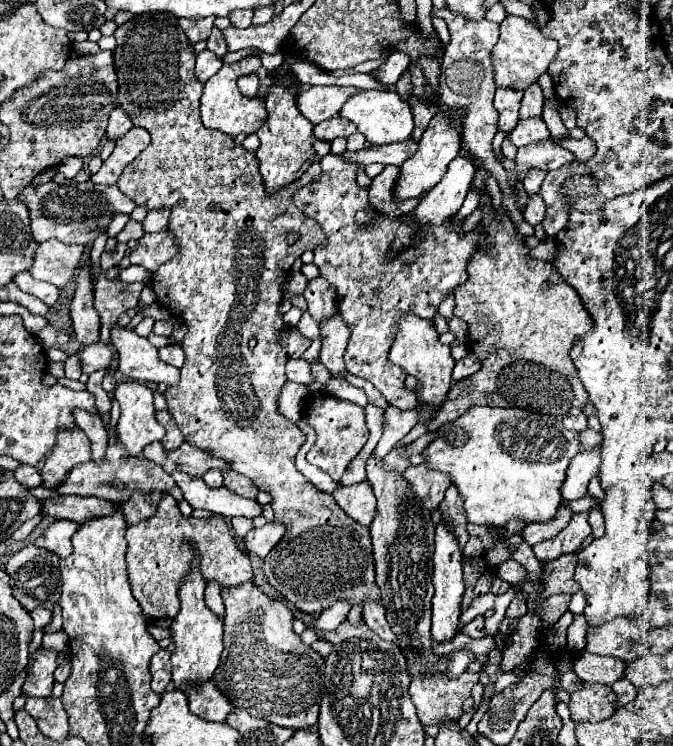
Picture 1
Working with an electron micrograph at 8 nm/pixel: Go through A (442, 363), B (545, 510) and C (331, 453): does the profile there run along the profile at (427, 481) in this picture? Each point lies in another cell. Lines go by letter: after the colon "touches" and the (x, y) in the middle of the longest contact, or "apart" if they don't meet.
A: apart
B: touches (440, 471)
C: apart

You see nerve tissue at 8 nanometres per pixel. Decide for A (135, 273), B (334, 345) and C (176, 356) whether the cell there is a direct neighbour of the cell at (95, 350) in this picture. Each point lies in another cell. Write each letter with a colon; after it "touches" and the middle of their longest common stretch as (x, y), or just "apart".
A: apart
B: apart
C: apart

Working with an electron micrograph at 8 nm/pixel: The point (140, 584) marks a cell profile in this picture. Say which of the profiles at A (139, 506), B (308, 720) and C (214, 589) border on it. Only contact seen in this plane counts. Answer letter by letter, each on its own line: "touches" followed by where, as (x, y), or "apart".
A: touches (151, 516)
B: touches (237, 585)
C: touches (217, 581)

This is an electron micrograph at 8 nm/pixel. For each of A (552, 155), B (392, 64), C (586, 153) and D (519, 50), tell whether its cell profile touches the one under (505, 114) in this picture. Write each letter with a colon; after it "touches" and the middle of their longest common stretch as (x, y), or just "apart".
A: apart
B: apart
C: apart
D: touches (510, 88)

